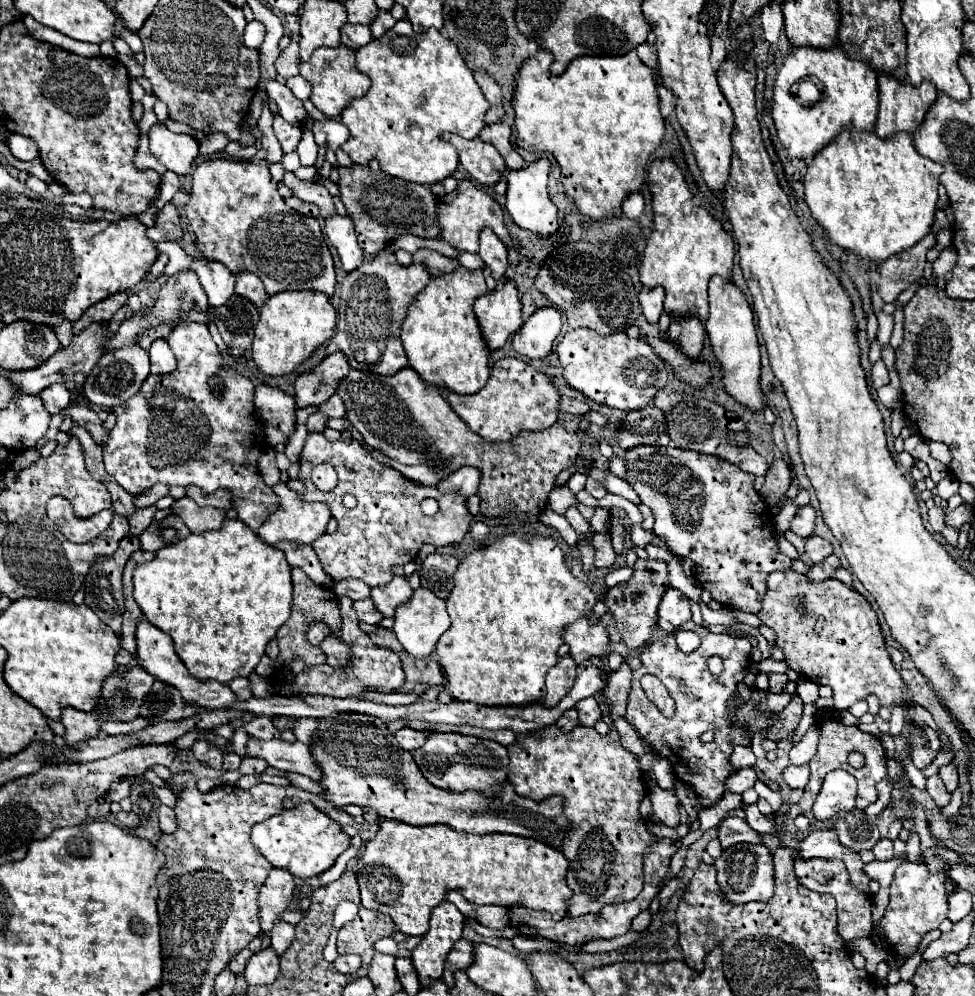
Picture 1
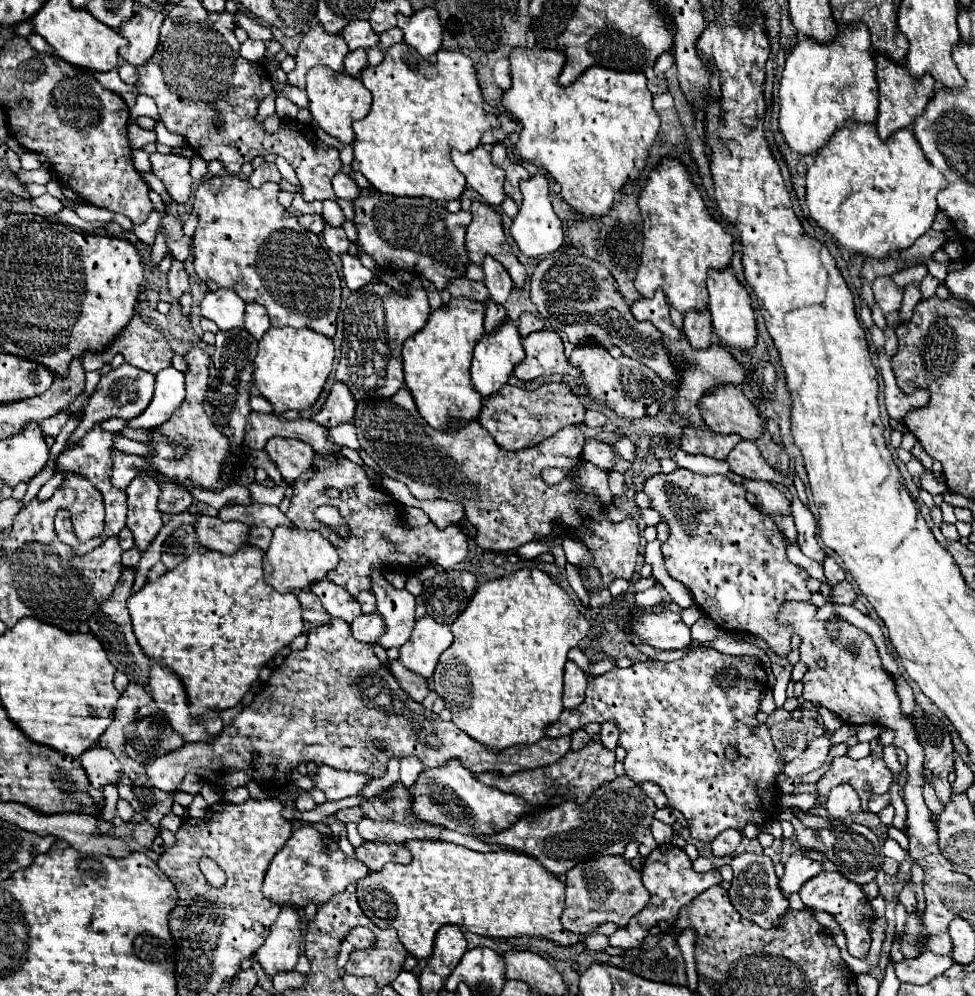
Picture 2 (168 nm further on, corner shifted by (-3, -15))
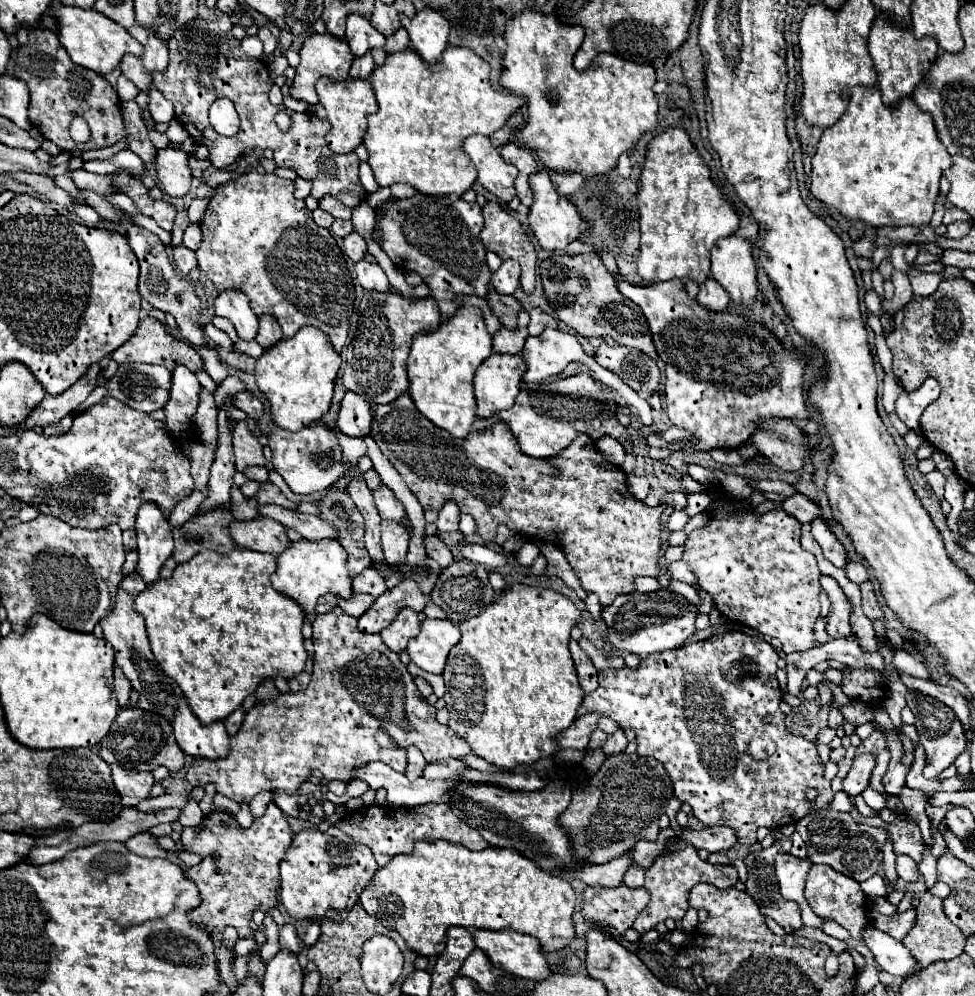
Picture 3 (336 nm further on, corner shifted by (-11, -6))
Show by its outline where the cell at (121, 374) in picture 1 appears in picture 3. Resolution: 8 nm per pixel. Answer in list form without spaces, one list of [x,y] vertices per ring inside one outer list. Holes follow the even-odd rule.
[[[121,364],[107,382],[107,392],[133,410],[147,414],[163,410],[171,392],[171,370],[153,364]]]

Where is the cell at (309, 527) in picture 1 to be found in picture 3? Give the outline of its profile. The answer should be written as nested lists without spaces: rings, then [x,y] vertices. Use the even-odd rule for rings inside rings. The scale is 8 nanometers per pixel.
[[[337,540],[291,542],[291,546],[277,556],[277,570],[271,576],[271,584],[279,594],[295,600],[309,622],[315,620],[315,604],[319,596],[329,592],[345,600],[353,596],[351,578],[347,572],[347,552],[343,550],[343,546],[339,546]]]

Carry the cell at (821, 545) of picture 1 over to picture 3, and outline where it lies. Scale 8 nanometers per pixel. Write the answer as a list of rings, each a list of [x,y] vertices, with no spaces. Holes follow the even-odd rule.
[[[851,560],[851,562],[845,566],[845,572],[847,572],[847,578],[853,580],[853,582],[857,582],[857,584],[863,584],[863,582],[871,580],[867,568],[865,568],[861,562],[853,562],[853,560]]]

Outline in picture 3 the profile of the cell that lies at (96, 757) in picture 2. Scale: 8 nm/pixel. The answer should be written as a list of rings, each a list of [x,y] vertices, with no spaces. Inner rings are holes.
[[[111,766],[113,770],[113,782],[119,790],[125,806],[137,806],[141,800],[151,796],[151,786],[155,784],[153,774],[147,772],[135,772],[135,770],[123,770],[121,766]]]

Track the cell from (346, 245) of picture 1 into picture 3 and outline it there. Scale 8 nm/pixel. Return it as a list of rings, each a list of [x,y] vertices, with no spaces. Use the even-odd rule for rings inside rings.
[[[365,260],[365,262],[357,262],[355,270],[357,270],[357,278],[359,278],[359,282],[365,290],[379,292],[379,294],[387,294],[391,290],[387,276],[379,268],[379,264],[371,264],[371,262]]]

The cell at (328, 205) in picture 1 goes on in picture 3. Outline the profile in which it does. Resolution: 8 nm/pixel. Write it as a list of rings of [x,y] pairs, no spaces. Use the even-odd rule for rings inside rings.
[[[351,232],[349,236],[343,238],[343,250],[353,262],[361,262],[361,260],[365,260],[367,244],[365,244],[363,236],[359,236],[357,232]]]

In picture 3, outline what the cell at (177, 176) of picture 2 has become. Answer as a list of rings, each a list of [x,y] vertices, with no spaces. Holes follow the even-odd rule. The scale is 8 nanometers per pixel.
[[[177,148],[159,150],[155,156],[155,172],[161,190],[169,196],[185,196],[191,186],[191,170],[187,166],[187,152]]]

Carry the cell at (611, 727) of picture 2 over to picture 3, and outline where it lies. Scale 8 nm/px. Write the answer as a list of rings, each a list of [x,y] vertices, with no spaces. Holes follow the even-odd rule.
[[[617,730],[615,734],[611,734],[611,736],[607,738],[607,742],[605,742],[605,746],[603,746],[601,750],[603,750],[607,756],[615,756],[615,754],[623,752],[625,746],[627,746],[627,738],[625,738],[623,730]]]

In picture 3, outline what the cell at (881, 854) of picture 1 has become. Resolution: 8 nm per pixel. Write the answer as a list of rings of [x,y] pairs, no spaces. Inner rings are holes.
[[[899,854],[897,856],[897,872],[899,872],[899,878],[905,880],[905,882],[917,882],[919,880],[919,868],[917,868],[917,862],[905,854]]]

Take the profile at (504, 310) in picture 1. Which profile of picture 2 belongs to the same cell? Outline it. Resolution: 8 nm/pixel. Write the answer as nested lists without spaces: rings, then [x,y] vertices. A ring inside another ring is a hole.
[[[505,319],[497,329],[493,329],[491,333],[483,333],[483,337],[477,341],[475,351],[473,351],[473,361],[471,361],[471,381],[473,387],[483,395],[493,395],[493,391],[497,391],[503,383],[507,383],[509,375],[513,373],[513,367],[517,361],[521,361],[525,355],[523,349],[523,339],[519,335],[519,329],[515,325],[515,321]]]

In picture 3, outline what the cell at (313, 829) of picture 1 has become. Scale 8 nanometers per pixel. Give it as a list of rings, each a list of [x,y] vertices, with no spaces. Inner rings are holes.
[[[331,826],[327,832],[309,828],[293,836],[279,870],[279,894],[293,920],[325,920],[349,906],[349,900],[371,882],[377,862],[367,846],[355,844],[343,830]]]

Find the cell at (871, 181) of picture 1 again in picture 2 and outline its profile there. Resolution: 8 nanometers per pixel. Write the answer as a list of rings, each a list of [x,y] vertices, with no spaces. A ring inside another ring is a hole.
[[[845,123],[831,137],[827,147],[817,151],[815,163],[807,171],[807,207],[817,225],[831,233],[847,251],[873,259],[885,259],[897,255],[899,249],[911,247],[925,231],[931,229],[939,211],[935,197],[943,187],[945,177],[927,163],[919,143],[915,143],[915,135],[909,129],[881,141],[875,125]]]

